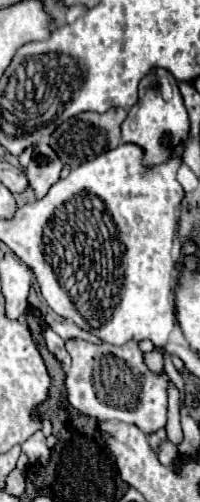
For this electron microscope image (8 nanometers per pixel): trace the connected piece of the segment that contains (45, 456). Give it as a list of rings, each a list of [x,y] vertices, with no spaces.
[[[43,432],[33,434],[25,444],[23,444],[23,454],[29,458],[31,464],[41,464],[47,466],[51,460],[51,448],[45,442]]]

